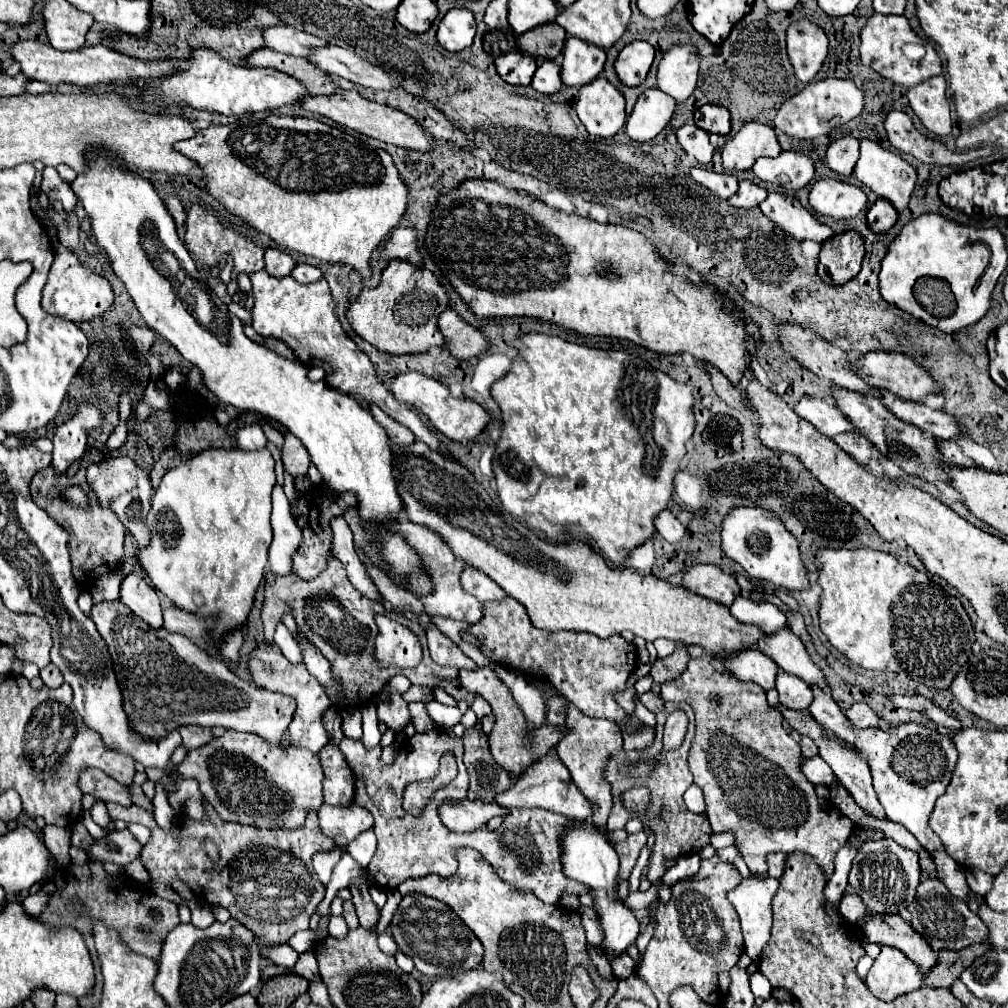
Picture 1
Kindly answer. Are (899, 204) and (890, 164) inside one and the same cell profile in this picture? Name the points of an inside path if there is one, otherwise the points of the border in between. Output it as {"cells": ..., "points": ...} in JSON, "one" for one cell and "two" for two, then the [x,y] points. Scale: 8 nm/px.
{"cells":"one","points":[[891,188]]}

